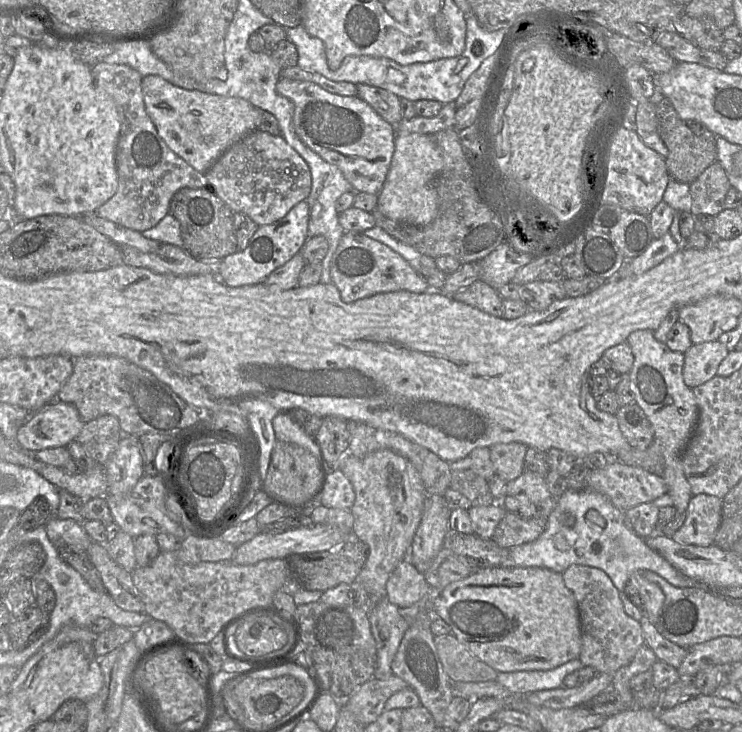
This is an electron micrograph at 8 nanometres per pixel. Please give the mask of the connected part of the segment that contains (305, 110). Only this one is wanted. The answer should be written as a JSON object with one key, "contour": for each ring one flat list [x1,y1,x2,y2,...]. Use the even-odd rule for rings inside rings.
{"contour":[[286,78,279,79,276,91,293,102,293,127,301,141,338,167,354,192,379,195,395,151,395,127,357,95,332,94,315,83]]}

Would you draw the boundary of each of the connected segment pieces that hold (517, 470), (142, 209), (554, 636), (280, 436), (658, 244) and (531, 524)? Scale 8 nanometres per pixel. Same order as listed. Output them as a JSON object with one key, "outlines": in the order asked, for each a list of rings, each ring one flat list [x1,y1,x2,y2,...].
{"outlines":[[[519,442,492,445,489,449,495,474,507,483,518,478,525,471,524,459,527,448]],[[99,62,91,68,97,87,114,101,120,122,116,147,118,189,96,213,115,224,142,233,168,213,173,195,182,188,206,188,205,174,196,171,168,148,149,118,142,94,142,76,128,65]],[[493,567,474,571,465,579,453,582,437,592,433,597,433,613,451,628,451,633,477,659,484,662,498,673,517,671,546,671,579,658,582,647,581,622,577,601,573,593,565,586,562,573,539,567]],[[279,412,273,419,276,439,294,443,309,450,317,459,323,472,329,472,330,467,322,457,322,451,315,437,308,435,287,412]],[[668,231,661,238,653,239,641,255,633,259,624,258,623,268,625,268,626,271,623,275,619,276,639,276,644,274,679,250,677,242,670,234,670,231]],[[507,511,495,529,492,540,502,548,511,548,535,541,545,530,541,516,522,519]]]}

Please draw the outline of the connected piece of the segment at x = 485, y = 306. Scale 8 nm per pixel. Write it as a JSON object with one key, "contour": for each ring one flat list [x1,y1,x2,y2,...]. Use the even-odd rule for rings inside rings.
{"contour":[[481,280,475,281,470,286,455,293,452,297,492,316,502,317,502,297,497,290]]}

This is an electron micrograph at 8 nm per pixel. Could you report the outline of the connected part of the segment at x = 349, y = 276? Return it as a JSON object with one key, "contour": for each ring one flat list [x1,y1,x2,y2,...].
{"contour":[[348,232,341,237,330,264,332,283,338,288,344,302,350,303,377,293,406,290,413,293,424,293,429,290,427,281,417,273,410,264,397,252,363,233]]}

